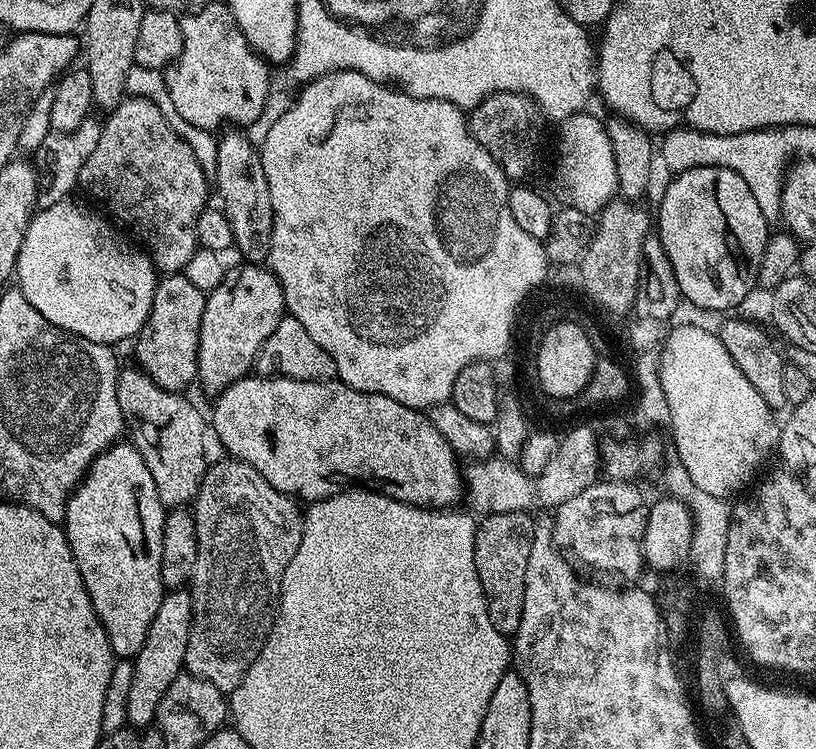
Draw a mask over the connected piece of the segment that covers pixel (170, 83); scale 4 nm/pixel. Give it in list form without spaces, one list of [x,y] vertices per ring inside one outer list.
[[[210,2],[206,7],[197,8],[191,14],[185,15],[182,23],[184,25],[184,49],[176,60],[176,63],[168,65],[163,76],[165,75],[164,84],[168,87],[168,96],[172,99],[172,104],[176,107],[177,114],[185,120],[183,123],[194,128],[205,128],[207,130],[215,130],[214,128],[218,127],[219,124],[228,124],[224,126],[247,126],[253,124],[253,122],[264,112],[264,107],[266,106],[266,98],[270,91],[270,83],[268,84],[269,65],[266,63],[264,57],[253,48],[246,34],[240,29],[240,26],[232,13],[232,9],[224,2],[220,2],[220,4]]]

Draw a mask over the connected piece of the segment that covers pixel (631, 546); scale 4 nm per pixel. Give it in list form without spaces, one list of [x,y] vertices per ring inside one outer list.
[[[600,478],[586,486],[582,494],[574,494],[570,502],[562,502],[555,509],[552,538],[561,552],[574,560],[576,556],[577,565],[585,564],[596,572],[621,576],[624,582],[632,582],[646,568],[643,536],[649,507],[649,501],[644,501],[636,482],[624,478]]]

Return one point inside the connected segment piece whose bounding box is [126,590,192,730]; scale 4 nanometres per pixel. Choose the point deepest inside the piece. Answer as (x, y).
(161, 659)

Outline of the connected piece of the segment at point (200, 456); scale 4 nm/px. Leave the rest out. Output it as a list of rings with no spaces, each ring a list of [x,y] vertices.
[[[138,366],[121,367],[120,377],[116,383],[118,404],[124,411],[127,431],[132,432],[131,443],[142,454],[142,462],[146,462],[146,470],[154,478],[154,486],[158,490],[158,498],[165,509],[183,508],[195,501],[204,481],[204,473],[208,471],[209,461],[204,461],[204,428],[206,432],[206,416],[199,412],[187,399],[187,395],[179,392],[168,392],[154,383]]]

